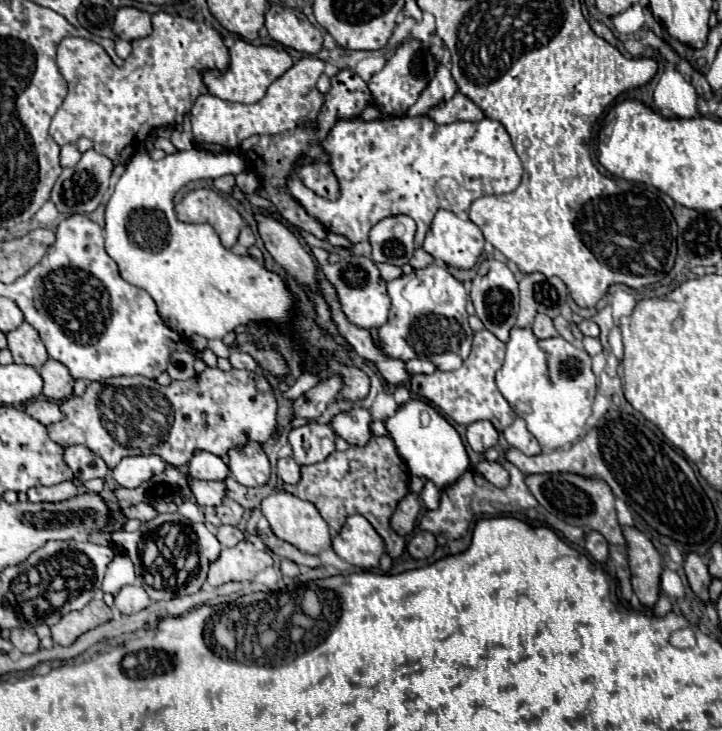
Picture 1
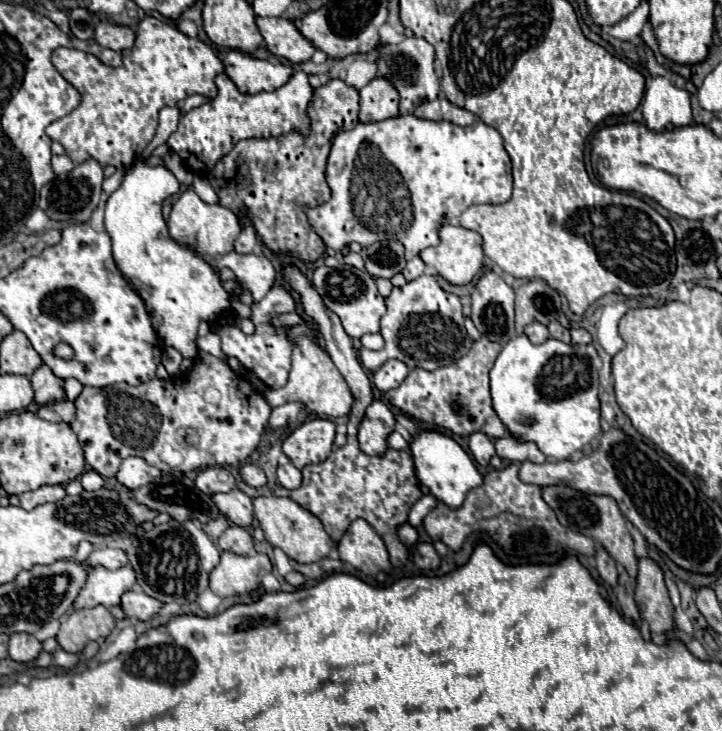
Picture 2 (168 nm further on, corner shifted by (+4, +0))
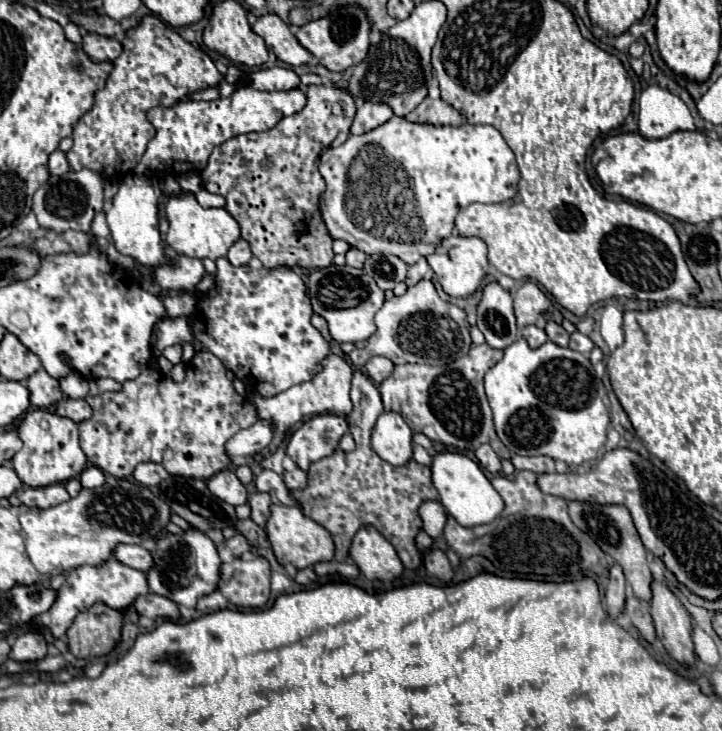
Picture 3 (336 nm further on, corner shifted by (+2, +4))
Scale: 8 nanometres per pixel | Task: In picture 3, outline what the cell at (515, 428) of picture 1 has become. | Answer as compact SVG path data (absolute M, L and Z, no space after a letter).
M512 457L512 465L518 471L532 471L536 475L540 473L554 473L554 461L550 457Z

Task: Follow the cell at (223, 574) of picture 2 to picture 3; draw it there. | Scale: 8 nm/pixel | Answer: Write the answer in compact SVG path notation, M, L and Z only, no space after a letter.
M256 557L252 561L234 559L232 563L222 565L222 579L218 591L236 607L264 607L270 599L270 573L270 565L264 557Z

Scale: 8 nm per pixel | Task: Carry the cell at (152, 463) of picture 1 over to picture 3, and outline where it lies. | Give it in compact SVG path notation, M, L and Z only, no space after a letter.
M142 463L134 469L134 479L146 487L154 487L168 479L168 471L160 463Z

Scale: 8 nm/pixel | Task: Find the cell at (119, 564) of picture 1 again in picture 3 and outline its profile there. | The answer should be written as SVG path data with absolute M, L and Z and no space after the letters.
M110 559L106 563L102 563L100 567L78 567L70 571L70 577L64 581L64 585L56 591L56 601L54 605L36 617L36 621L32 621L34 625L42 625L46 627L54 639L60 639L66 635L66 629L72 625L76 613L88 611L94 603L104 603L116 611L124 611L126 607L130 607L134 603L136 597L146 595L148 593L148 579L146 573L130 569L128 565L120 563L118 559Z

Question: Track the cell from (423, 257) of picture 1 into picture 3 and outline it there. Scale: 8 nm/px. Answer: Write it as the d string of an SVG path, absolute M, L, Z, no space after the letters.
M422 257L422 261L418 261L418 265L408 267L408 275L406 275L406 281L404 281L404 283L406 283L408 287L416 285L420 279L426 277L428 271L430 271L430 265L428 265L428 261Z

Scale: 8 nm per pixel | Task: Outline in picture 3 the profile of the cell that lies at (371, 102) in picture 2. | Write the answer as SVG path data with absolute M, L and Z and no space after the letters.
M366 101L358 111L356 111L356 117L354 117L354 123L350 127L350 133L352 135L362 135L362 133L368 133L380 125L384 125L394 113L390 113L390 107L388 105L378 105L378 103L372 103L372 101Z

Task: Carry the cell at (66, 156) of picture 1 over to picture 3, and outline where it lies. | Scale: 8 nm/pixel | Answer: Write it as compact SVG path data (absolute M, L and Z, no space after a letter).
M56 149L56 151L50 155L50 159L48 159L48 169L50 169L50 175L64 175L64 173L68 173L70 165L68 165L68 161L66 161L66 155L64 155L60 149Z

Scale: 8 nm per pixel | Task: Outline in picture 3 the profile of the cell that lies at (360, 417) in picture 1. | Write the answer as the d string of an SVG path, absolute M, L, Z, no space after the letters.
M382 413L374 433L372 433L372 449L392 465L406 465L412 461L412 429L398 413Z

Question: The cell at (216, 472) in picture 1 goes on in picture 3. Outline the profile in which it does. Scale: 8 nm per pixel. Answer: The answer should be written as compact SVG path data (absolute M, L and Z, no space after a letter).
M220 471L216 473L208 483L208 489L216 495L216 497L222 497L222 501L238 507L238 505L244 505L246 499L248 499L248 491L246 487L238 481L238 477L234 475L234 471Z

